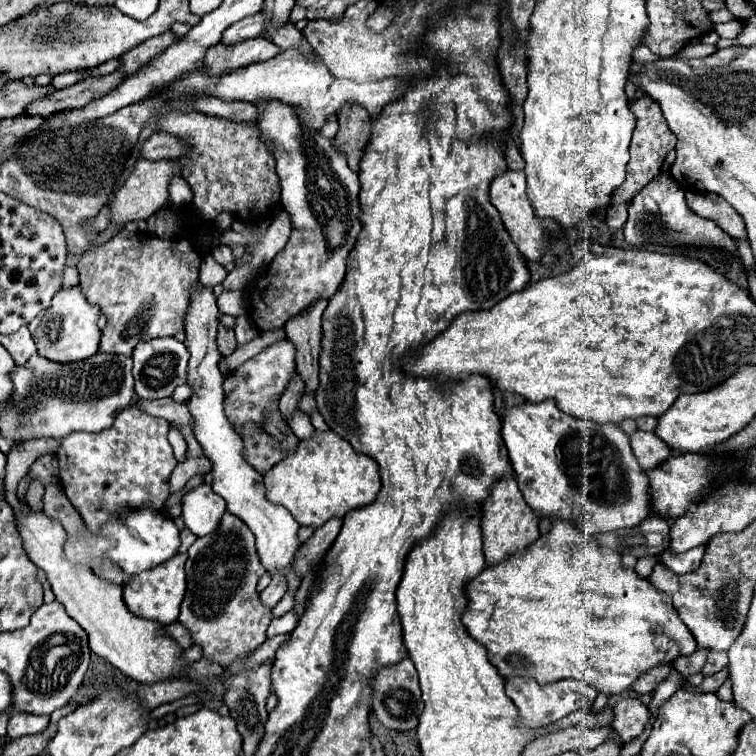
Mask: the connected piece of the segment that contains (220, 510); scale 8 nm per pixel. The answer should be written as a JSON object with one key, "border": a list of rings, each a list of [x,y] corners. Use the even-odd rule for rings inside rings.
{"border":[[[206,482],[192,488],[182,498],[184,524],[196,536],[212,534],[224,512],[226,512],[226,502]]]}

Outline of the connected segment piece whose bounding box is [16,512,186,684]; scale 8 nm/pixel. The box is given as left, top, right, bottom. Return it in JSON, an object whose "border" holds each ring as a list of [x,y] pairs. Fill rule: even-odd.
{"border":[[[30,512],[26,518],[18,518],[18,532],[24,542],[24,550],[28,558],[46,572],[46,578],[68,612],[86,632],[90,638],[90,650],[120,668],[126,676],[142,682],[152,684],[158,680],[168,680],[172,674],[180,672],[186,664],[180,660],[182,652],[168,636],[162,634],[162,626],[158,622],[136,618],[122,600],[122,588],[114,586],[106,580],[100,580],[92,570],[86,566],[76,566],[64,560],[62,544],[66,538],[64,528],[60,522],[50,522],[44,512]]]}

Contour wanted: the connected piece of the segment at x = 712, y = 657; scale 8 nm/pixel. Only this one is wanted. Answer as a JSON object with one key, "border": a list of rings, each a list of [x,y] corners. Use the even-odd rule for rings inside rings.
{"border":[[[710,652],[708,660],[702,668],[702,674],[708,676],[708,674],[714,674],[714,672],[720,672],[724,666],[728,666],[728,654],[726,652]]]}

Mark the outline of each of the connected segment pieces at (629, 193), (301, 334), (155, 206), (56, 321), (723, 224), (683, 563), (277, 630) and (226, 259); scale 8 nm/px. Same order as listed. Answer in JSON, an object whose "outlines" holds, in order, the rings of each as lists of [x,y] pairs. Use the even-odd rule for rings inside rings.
{"outlines":[[[[640,96],[634,104],[632,104],[632,112],[636,114],[638,126],[634,130],[634,138],[632,138],[632,146],[630,146],[630,162],[628,162],[628,170],[626,170],[626,180],[622,186],[618,186],[612,196],[610,196],[610,204],[622,204],[622,202],[632,202],[632,198],[646,186],[650,184],[654,178],[660,176],[662,172],[662,164],[664,158],[670,150],[674,150],[676,146],[676,136],[672,134],[672,130],[668,128],[668,122],[664,120],[664,114],[660,110],[660,106],[650,98],[650,96]]],[[[312,304],[304,312],[290,318],[284,326],[286,338],[296,346],[296,370],[306,382],[306,390],[314,392],[318,386],[318,352],[320,352],[320,316],[326,304]]],[[[140,158],[128,176],[128,180],[116,190],[114,200],[110,202],[110,226],[124,228],[128,222],[148,220],[152,214],[156,214],[162,206],[168,204],[168,182],[174,174],[180,174],[178,160],[158,160],[148,162]]],[[[72,286],[72,288],[62,288],[52,298],[50,308],[30,322],[28,330],[36,342],[40,356],[50,358],[54,362],[76,362],[76,360],[86,360],[98,352],[100,334],[102,334],[96,324],[98,318],[100,318],[100,308],[86,302],[86,296],[80,286]]],[[[686,192],[688,208],[712,222],[716,222],[722,230],[726,230],[736,242],[746,240],[746,224],[744,218],[728,204],[724,198],[716,194],[700,194],[700,192]]],[[[704,546],[692,548],[684,554],[672,554],[670,550],[666,550],[664,554],[660,554],[660,560],[666,564],[666,568],[674,570],[676,574],[690,574],[700,566],[702,554],[704,554]]],[[[290,610],[290,612],[286,612],[284,616],[272,620],[272,624],[268,626],[268,638],[278,636],[278,634],[288,634],[288,632],[292,632],[294,628],[296,628],[296,614],[292,614],[292,610]]],[[[216,246],[214,250],[212,250],[212,256],[214,256],[214,260],[218,262],[218,264],[222,264],[222,266],[226,266],[226,264],[230,264],[230,262],[234,262],[234,256],[232,256],[232,250],[228,248],[228,246]]]]}

